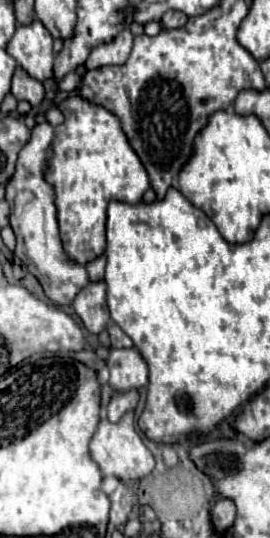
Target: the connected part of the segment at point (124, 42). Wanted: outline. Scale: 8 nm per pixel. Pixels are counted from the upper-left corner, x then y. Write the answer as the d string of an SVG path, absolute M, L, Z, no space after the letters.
M124 29L110 43L100 43L90 51L86 69L98 69L104 65L122 65L126 63L130 51L132 51L132 33Z

